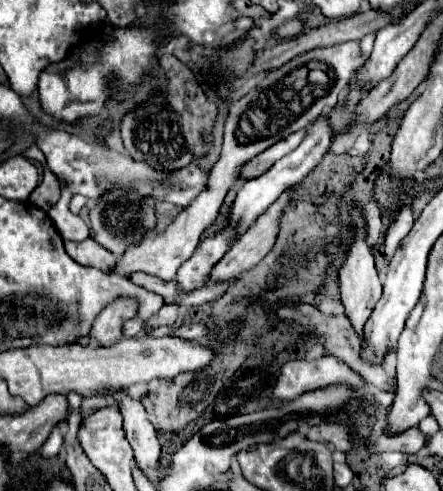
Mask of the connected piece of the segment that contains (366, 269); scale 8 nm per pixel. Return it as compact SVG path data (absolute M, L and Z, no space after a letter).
M354 210L352 212L352 222L356 226L356 238L350 246L350 252L348 252L348 258L344 262L344 266L340 268L340 292L342 292L342 304L348 312L348 318L354 326L354 330L364 336L364 324L366 320L370 318L376 302L380 300L380 294L382 294L382 284L380 284L380 278L376 274L376 268L374 268L374 256L372 256L372 248L366 244L366 222L362 218L362 212L360 210Z

